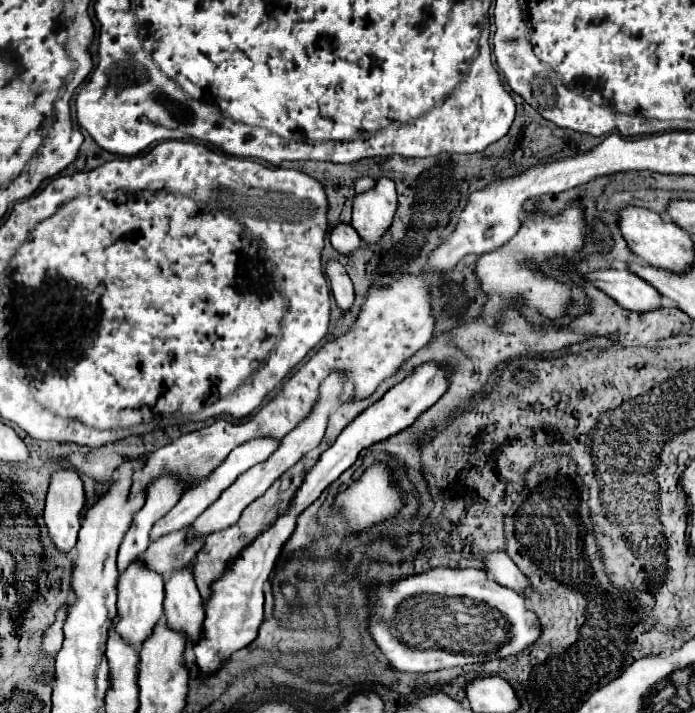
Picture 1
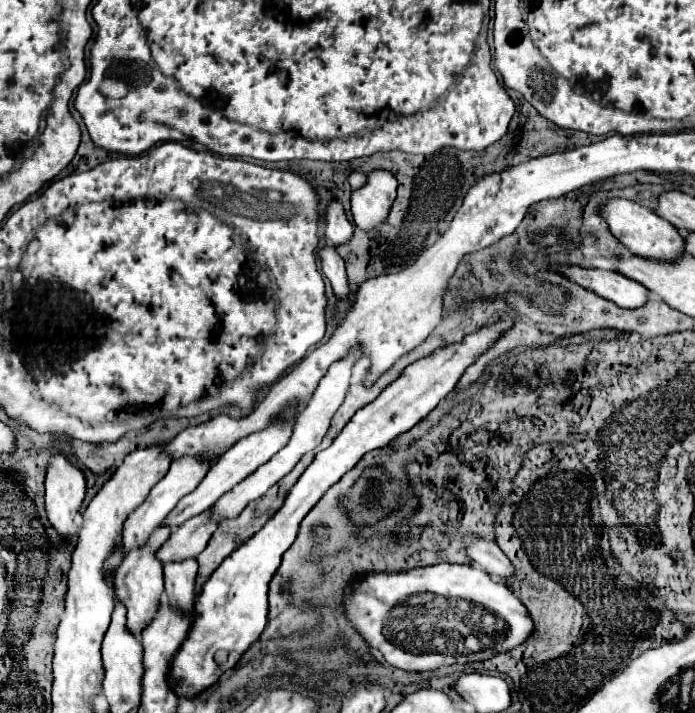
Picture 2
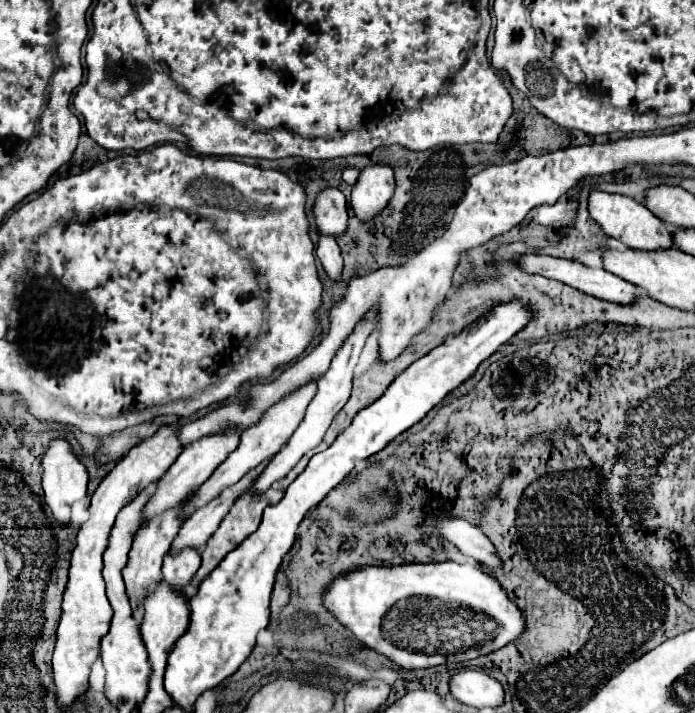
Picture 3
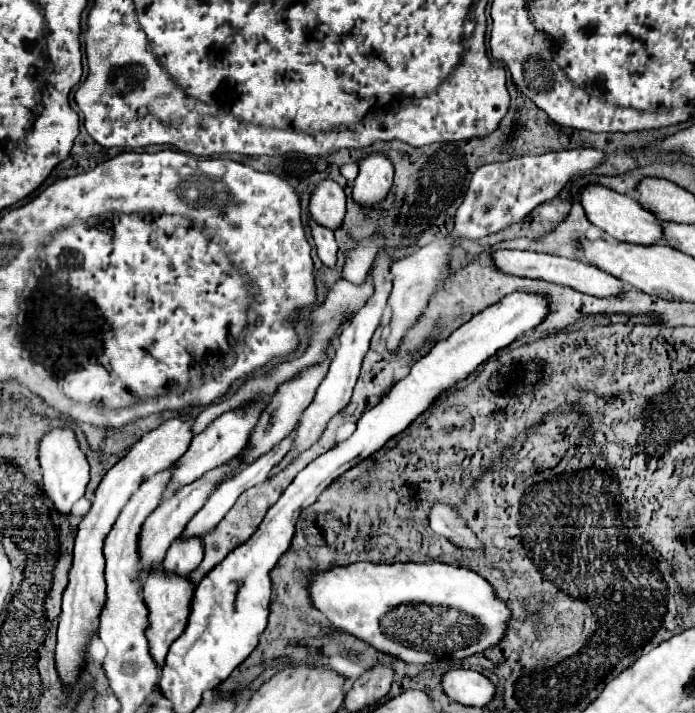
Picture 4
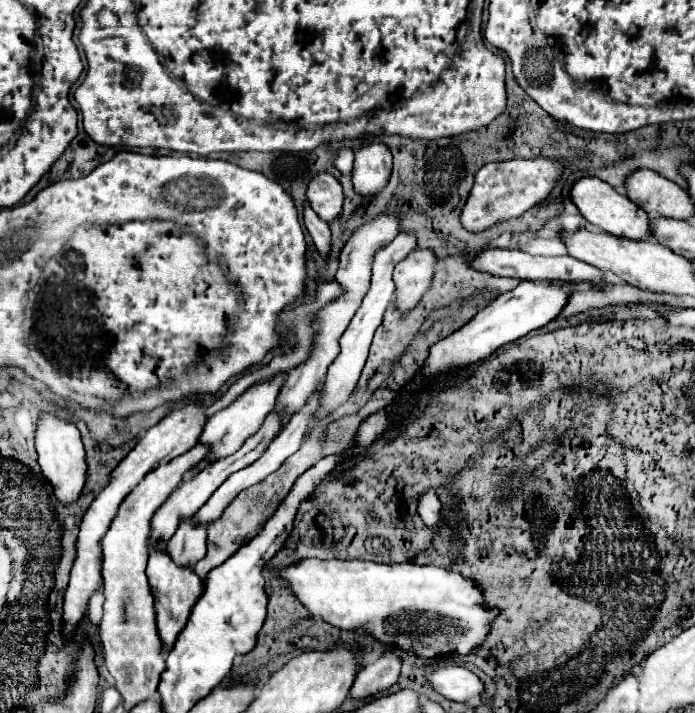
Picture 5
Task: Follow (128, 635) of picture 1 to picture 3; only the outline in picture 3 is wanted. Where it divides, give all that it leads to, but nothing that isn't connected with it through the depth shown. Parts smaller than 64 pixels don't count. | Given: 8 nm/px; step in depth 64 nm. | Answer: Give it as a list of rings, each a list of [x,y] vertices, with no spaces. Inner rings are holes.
[[[182,506],[174,508],[174,510],[168,510],[156,518],[152,518],[148,524],[144,524],[136,536],[134,536],[134,544],[130,548],[130,554],[128,554],[128,564],[124,566],[122,570],[122,576],[124,576],[124,584],[126,584],[126,594],[128,594],[128,600],[134,608],[134,618],[140,622],[140,618],[144,616],[144,600],[146,596],[150,594],[150,590],[162,582],[162,558],[166,556],[174,536],[178,534],[180,526],[182,526],[182,518],[178,518],[178,512],[180,512]]]

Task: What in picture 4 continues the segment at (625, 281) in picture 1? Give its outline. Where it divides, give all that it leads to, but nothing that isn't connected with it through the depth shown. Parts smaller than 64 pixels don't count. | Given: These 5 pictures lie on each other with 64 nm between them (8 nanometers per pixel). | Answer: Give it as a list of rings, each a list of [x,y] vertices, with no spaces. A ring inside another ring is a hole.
[[[498,250],[498,252],[494,252],[494,264],[506,274],[518,274],[524,278],[540,278],[546,282],[556,282],[556,284],[562,284],[562,286],[568,286],[568,288],[574,288],[578,292],[598,296],[598,298],[620,296],[626,292],[624,284],[618,278],[610,276],[608,272],[604,272],[592,264],[584,264],[584,262],[570,260],[570,258],[538,254],[538,252],[520,252],[520,250]]]

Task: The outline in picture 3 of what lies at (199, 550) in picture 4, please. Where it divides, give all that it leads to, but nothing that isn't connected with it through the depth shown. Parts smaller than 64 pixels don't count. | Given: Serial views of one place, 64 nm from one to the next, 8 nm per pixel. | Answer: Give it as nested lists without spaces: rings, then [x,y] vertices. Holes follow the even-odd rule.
[[[186,548],[176,556],[164,556],[164,566],[162,566],[164,582],[176,588],[178,592],[186,594],[186,588],[198,568],[200,568],[200,554],[194,548]]]

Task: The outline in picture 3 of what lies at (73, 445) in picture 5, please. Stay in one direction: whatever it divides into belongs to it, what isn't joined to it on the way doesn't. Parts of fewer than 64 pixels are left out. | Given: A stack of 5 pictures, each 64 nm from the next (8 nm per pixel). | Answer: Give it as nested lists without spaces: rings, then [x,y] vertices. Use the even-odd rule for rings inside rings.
[[[54,440],[50,442],[44,460],[42,460],[42,488],[46,494],[46,504],[52,510],[54,518],[58,524],[68,526],[70,524],[70,512],[72,512],[72,504],[82,500],[86,496],[86,484],[88,484],[88,472],[84,468],[84,464],[70,452],[70,444],[66,440]]]

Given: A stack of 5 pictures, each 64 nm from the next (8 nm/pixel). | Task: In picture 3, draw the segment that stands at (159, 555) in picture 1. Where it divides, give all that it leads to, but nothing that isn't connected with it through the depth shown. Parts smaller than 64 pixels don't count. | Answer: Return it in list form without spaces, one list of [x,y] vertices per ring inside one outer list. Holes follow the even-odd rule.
[[[250,472],[244,480],[240,480],[240,484],[234,484],[234,488],[226,488],[212,504],[200,508],[200,512],[194,512],[190,518],[186,518],[180,526],[178,536],[174,538],[174,544],[170,544],[168,554],[176,554],[184,548],[194,548],[194,550],[202,550],[208,542],[208,536],[212,536],[220,524],[220,520],[226,516],[226,512],[232,506],[232,496],[236,496],[236,492],[240,492],[240,488],[248,486],[248,480],[252,480],[252,476],[256,476],[256,472]]]

